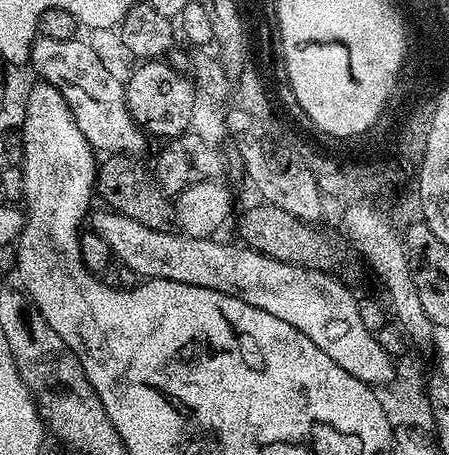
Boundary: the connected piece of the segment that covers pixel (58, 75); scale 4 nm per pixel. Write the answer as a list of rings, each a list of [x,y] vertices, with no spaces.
[[[37,38],[33,40],[32,46],[36,50],[36,64],[39,64],[41,72],[48,76],[52,83],[59,84],[64,90],[64,97],[78,122],[78,130],[86,134],[86,142],[100,154],[137,154],[144,148],[146,133],[143,128],[137,125],[132,117],[132,111],[128,109],[128,99],[124,93],[125,85],[122,80],[110,74],[106,66],[83,39],[73,38],[70,40],[50,40]]]

